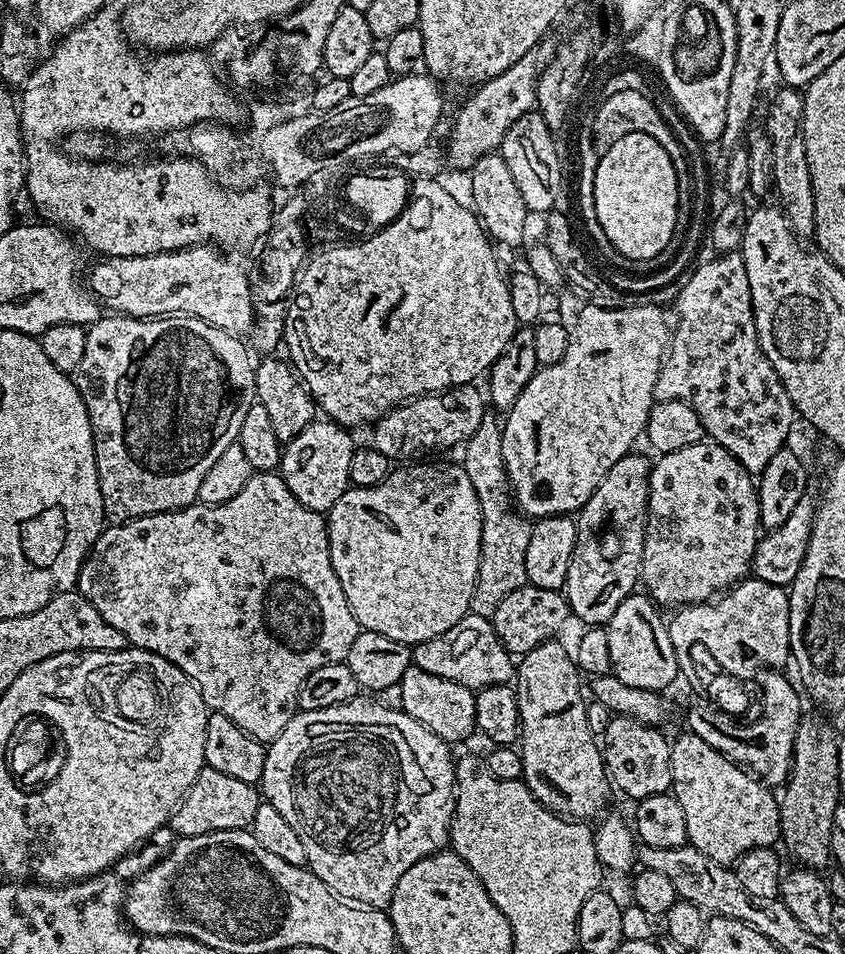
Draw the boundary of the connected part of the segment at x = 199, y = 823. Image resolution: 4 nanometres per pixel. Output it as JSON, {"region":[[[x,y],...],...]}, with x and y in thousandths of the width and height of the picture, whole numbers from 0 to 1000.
{"region":[[[244,803],[234,816],[230,816],[225,828],[205,851],[201,867],[209,877],[249,874],[273,868],[292,869],[301,857],[301,849],[305,849],[309,841],[309,831],[299,823],[282,820],[282,816],[272,816],[272,811],[263,811],[263,807]]]}

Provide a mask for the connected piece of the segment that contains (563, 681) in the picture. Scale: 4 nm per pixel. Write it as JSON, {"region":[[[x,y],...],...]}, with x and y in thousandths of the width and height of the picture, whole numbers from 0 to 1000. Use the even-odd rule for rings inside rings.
{"region":[[[650,669],[644,675],[638,675],[620,688],[614,689],[613,699],[608,704],[608,720],[613,748],[615,749],[615,769],[613,787],[618,795],[619,820],[625,827],[659,855],[699,861],[699,855],[709,856],[720,843],[722,819],[720,808],[715,805],[715,790],[707,773],[702,771],[698,761],[693,761],[693,725],[686,722],[689,705],[682,699],[676,682],[672,683],[662,675],[662,670]]]}

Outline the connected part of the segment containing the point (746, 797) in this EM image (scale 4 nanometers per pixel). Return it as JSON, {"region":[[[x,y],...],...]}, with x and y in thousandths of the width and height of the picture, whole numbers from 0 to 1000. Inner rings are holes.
{"region":[[[808,769],[794,777],[793,807],[795,808],[794,833],[800,835],[802,845],[812,853],[812,874],[819,888],[831,891],[836,899],[845,899],[845,904],[870,907],[878,895],[893,889],[911,889],[923,881],[923,840],[920,831],[889,808],[864,799],[845,782],[836,782],[831,774],[818,769]]]}

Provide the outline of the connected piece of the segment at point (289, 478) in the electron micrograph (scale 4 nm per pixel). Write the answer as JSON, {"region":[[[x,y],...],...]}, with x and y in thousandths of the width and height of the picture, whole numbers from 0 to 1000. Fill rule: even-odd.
{"region":[[[375,438],[357,451],[357,455],[353,455],[353,459],[335,466],[329,497],[357,530],[387,539],[414,509],[414,480],[421,475],[422,466],[417,465],[417,457],[412,453],[415,452],[408,445],[395,440]]]}

